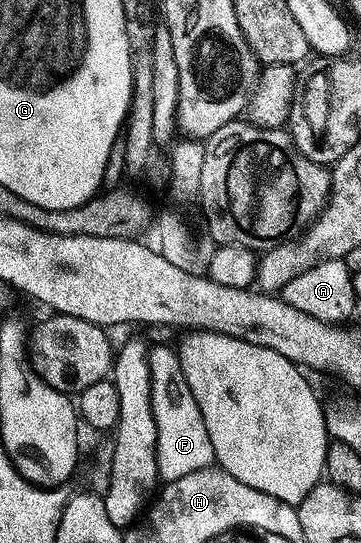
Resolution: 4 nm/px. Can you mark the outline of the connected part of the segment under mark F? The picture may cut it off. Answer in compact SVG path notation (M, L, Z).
M152 345L147 358L151 373L152 414L156 422L156 462L160 479L169 483L181 480L181 476L189 476L189 472L208 469L215 462L215 453L201 408L197 408L197 400L193 400L185 372L181 372L178 353L172 347L170 350L167 346Z

